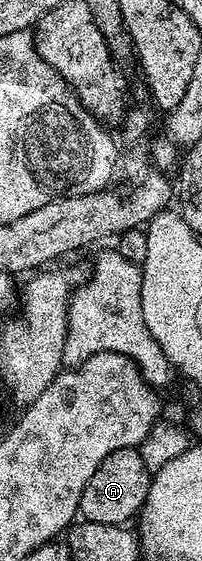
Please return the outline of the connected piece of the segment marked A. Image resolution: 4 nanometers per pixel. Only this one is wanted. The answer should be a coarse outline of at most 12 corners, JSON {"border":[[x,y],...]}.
{"border":[[138,448],[113,450],[79,499],[89,524],[126,525],[152,473]]}

